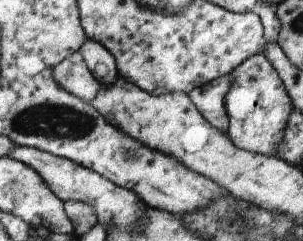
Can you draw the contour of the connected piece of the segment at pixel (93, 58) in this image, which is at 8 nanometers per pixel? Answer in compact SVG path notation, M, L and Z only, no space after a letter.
M88 39L79 49L87 61L88 68L99 79L102 85L114 84L120 78L115 56L103 44Z

